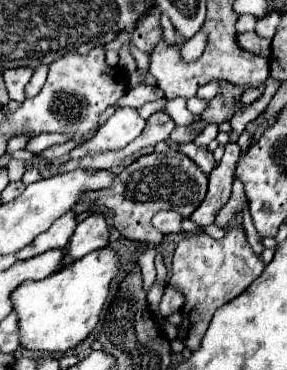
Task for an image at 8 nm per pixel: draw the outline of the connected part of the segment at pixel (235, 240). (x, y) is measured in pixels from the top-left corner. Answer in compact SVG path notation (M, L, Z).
M229 225L225 231L225 237L219 241L211 239L205 233L185 237L175 249L173 263L171 263L171 279L169 279L169 285L173 289L181 291L185 297L185 303L181 309L183 321L179 325L177 339L191 353L197 351L213 313L221 305L239 297L263 273L263 269L265 269L265 265L263 265L261 257L257 257L251 251L243 227Z

